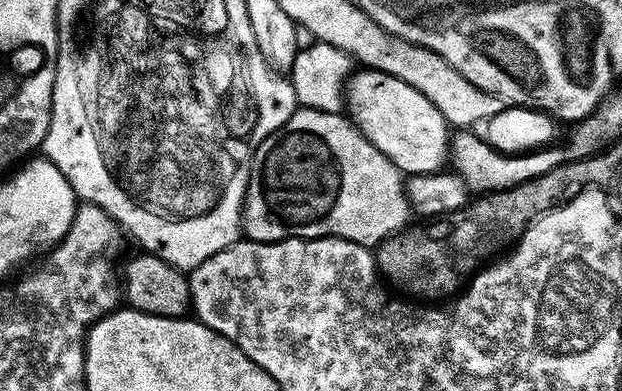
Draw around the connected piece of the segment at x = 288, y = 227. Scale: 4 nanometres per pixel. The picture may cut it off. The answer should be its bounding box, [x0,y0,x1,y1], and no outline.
[243,107,411,247]

